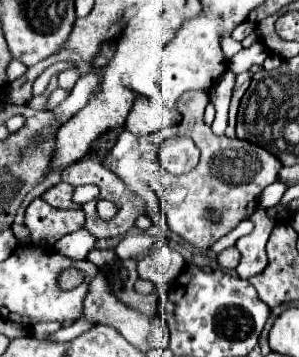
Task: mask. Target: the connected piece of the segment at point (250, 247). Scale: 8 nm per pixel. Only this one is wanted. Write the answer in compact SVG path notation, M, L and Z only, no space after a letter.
M258 207L250 219L254 221L254 231L250 235L244 235L236 241L236 249L240 251L242 259L240 265L236 267L236 273L240 279L250 279L258 273L262 273L262 269L266 267L268 259L266 259L266 241L274 229L274 221L270 221L266 217L266 209Z

